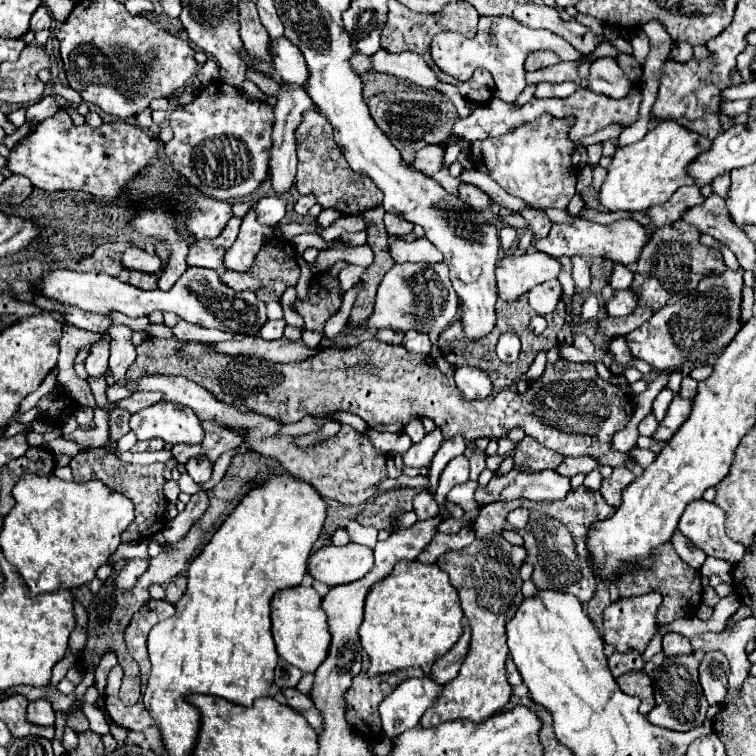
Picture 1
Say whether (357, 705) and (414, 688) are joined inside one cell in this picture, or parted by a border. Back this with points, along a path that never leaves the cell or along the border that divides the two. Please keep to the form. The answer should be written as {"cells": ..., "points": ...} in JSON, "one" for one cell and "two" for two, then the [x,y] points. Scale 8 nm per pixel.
{"cells":"two","points":[[381,736],[382,726],[378,711],[380,703],[400,683],[408,679],[422,678],[425,674]]}

